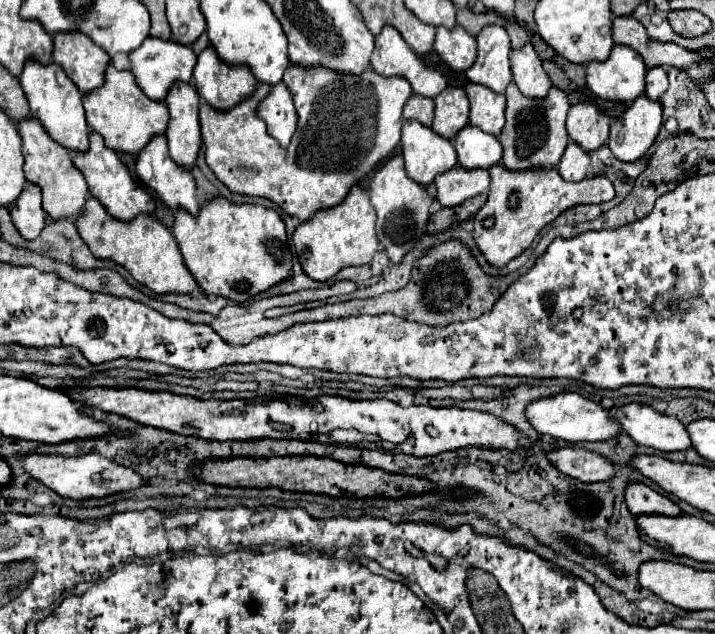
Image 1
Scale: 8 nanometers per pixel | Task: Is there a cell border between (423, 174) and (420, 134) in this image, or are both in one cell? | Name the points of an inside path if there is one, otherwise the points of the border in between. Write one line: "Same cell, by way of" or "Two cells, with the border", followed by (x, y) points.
Same cell, by way of (420, 155)

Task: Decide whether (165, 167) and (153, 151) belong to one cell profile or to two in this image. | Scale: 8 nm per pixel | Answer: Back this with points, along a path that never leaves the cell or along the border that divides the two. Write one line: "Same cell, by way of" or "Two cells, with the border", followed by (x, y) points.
Same cell, by way of (161, 168)

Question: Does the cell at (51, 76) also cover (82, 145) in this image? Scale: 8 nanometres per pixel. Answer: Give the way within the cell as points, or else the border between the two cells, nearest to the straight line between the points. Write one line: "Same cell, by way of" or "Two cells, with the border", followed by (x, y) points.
Same cell, by way of (62, 115), (84, 140)

